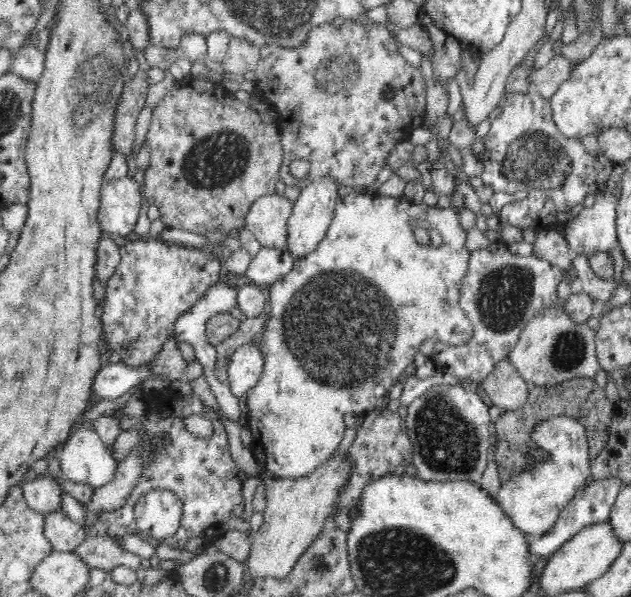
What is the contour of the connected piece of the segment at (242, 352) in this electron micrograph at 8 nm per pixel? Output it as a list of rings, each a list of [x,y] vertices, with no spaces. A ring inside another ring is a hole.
[[[258,344],[240,346],[231,356],[228,364],[228,386],[230,391],[239,399],[247,395],[257,384],[262,373],[262,355]]]

